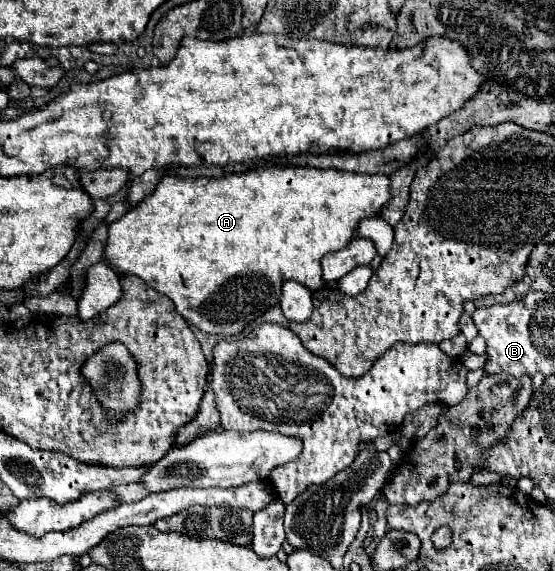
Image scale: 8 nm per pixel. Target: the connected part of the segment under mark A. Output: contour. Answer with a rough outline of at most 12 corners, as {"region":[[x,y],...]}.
{"region":[[385,174],[165,176],[105,260],[237,336],[389,202]]}

